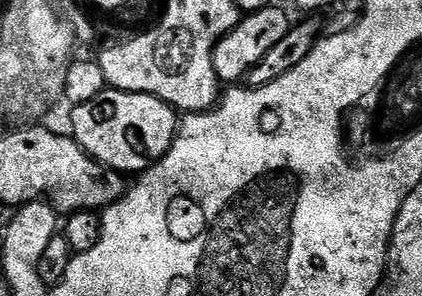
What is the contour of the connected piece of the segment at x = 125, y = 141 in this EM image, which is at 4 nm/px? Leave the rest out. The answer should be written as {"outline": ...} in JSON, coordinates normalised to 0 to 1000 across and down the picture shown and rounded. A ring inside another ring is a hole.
{"outline":[[[256,297],[216,345],[175,361],[166,378],[164,453],[178,483],[220,541],[294,595],[336,588],[341,574],[379,547],[415,483],[417,375],[398,345],[386,345],[360,318],[318,318],[303,304]]]}

